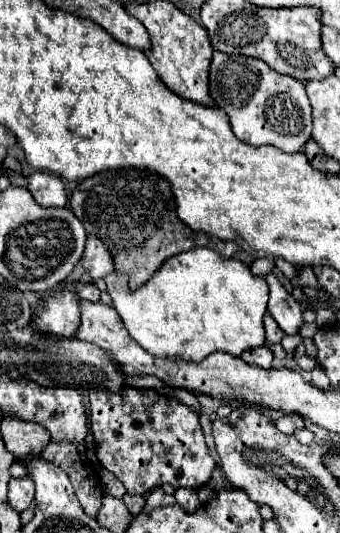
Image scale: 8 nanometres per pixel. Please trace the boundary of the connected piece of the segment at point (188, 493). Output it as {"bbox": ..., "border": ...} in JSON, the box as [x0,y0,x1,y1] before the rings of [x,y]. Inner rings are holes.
{"bbox":[175,487,201,511],"border":[[[179,487],[175,489],[175,499],[179,501],[179,505],[185,509],[185,511],[197,511],[201,507],[201,499],[197,495],[197,489],[187,489],[187,487]]]}

